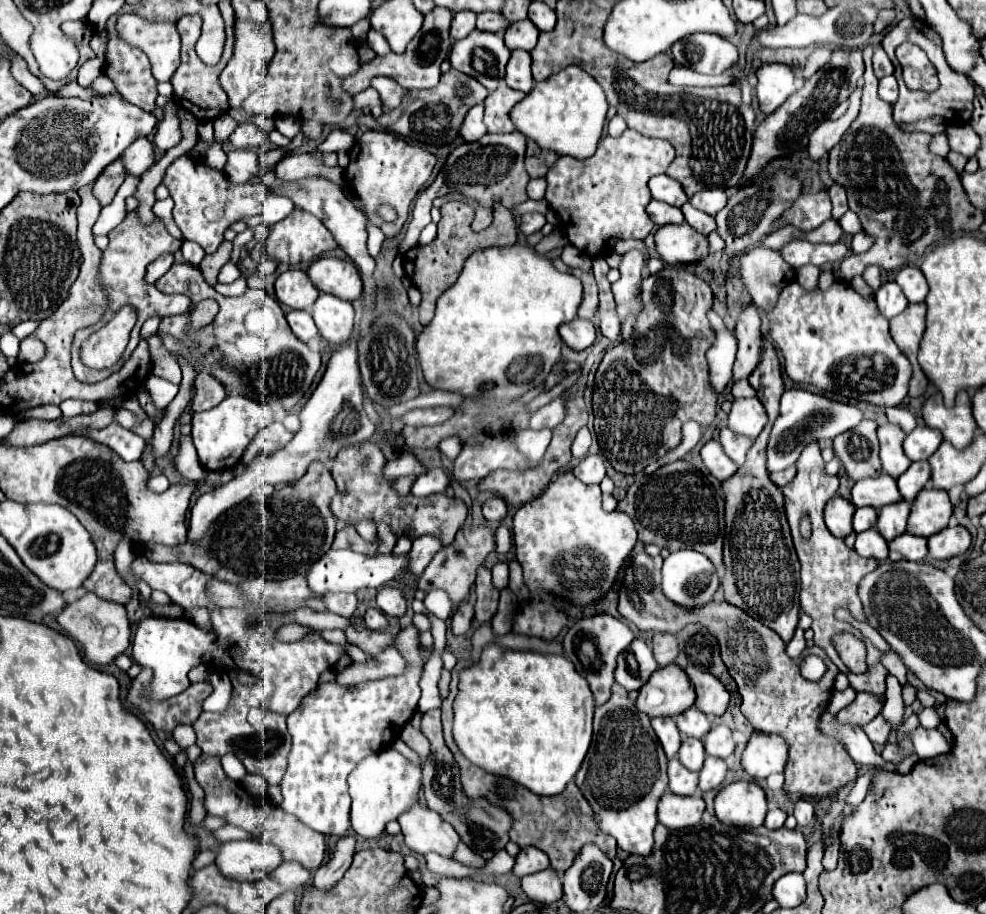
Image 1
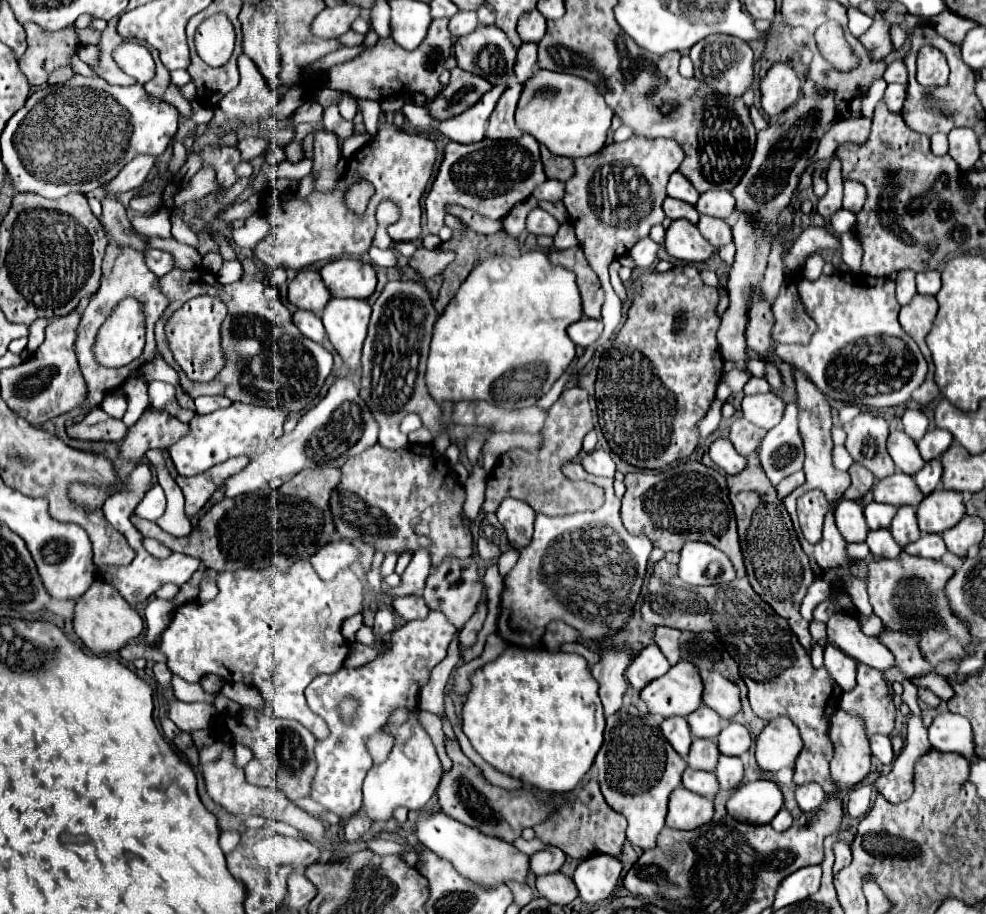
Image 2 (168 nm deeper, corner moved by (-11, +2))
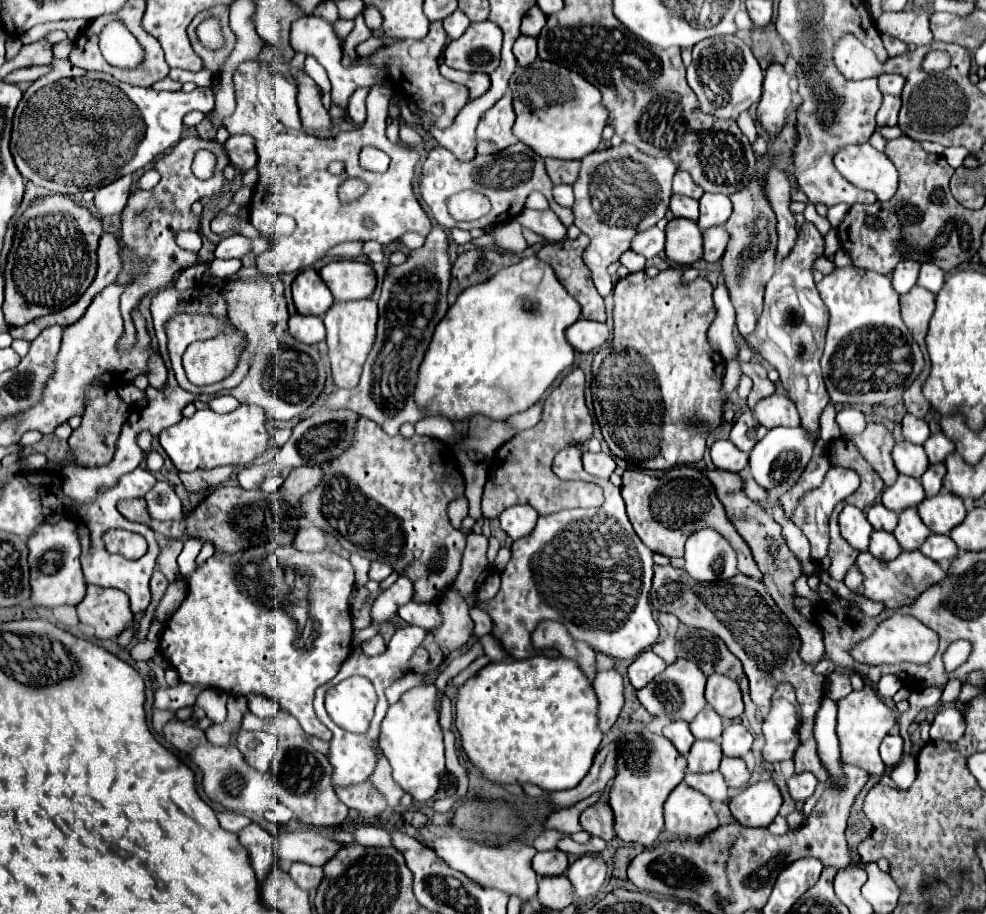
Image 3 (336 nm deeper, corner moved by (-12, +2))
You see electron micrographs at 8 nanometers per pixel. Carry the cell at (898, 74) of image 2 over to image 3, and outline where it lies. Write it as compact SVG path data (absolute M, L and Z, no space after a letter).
M883 75L879 77L879 89L883 95L899 95L903 89L903 79L899 75Z

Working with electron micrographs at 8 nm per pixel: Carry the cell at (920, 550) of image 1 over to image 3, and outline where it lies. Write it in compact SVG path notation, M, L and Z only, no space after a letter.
M929 535L919 551L933 561L941 561L953 559L957 555L957 545L949 535Z

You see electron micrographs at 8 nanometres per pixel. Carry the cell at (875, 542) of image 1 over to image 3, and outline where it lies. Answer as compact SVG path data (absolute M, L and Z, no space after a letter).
M873 531L871 543L869 543L869 553L881 561L891 561L901 553L901 547L895 539L893 533L887 531Z

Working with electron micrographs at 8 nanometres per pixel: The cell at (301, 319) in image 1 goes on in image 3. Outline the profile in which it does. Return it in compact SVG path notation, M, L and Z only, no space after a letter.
M293 315L289 319L289 333L303 343L319 343L325 339L325 325L321 317Z

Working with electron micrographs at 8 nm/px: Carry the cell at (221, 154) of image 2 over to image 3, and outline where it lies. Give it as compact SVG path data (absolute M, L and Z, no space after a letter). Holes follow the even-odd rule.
M183 137L167 155L155 161L153 169L159 171L161 181L151 191L133 191L125 209L121 211L121 243L123 247L131 249L133 253L133 267L131 267L131 283L119 297L119 309L125 319L125 345L135 343L135 325L131 319L131 311L141 303L147 293L153 293L165 287L177 273L183 269L197 265L197 253L185 251L175 243L175 235L179 231L199 231L201 216L191 212L191 205L203 197L211 197L219 193L221 185L225 183L221 171L227 165L227 153L223 144L217 141L201 139L201 137ZM199 149L209 149L217 157L215 173L211 179L197 179L191 173L191 161Z

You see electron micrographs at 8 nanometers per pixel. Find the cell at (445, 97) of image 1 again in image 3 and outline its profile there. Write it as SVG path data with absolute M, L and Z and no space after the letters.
M441 65L441 75L451 79L451 81L455 81L455 83L467 85L473 99L483 95L489 89L489 85L491 85L487 73L465 73L465 71L455 71L455 69L447 67L447 65Z

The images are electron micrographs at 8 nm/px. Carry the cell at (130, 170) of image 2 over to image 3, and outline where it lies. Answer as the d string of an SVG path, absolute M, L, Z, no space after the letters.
M133 175L121 177L119 181L113 181L105 187L99 187L95 193L95 199L93 199L99 215L101 217L119 215L127 203L127 197L131 193L131 185L133 185Z

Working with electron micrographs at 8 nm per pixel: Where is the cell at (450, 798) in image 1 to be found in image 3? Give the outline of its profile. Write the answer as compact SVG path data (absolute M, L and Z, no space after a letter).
M611 741L609 745L601 747L597 751L595 761L593 761L589 773L585 775L585 779L573 789L563 789L563 791L551 793L551 797L547 797L547 801L553 805L571 807L583 799L587 799L595 791L607 789L607 783L615 777L615 763L617 763L615 751L617 751L617 741Z

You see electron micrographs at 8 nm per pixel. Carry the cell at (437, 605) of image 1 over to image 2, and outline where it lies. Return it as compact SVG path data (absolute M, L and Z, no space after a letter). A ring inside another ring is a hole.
M430 611L430 615L426 619L416 619L410 623L404 623L402 627L398 627L392 633L392 649L388 653L382 653L376 661L360 667L360 669L338 669L336 673L330 675L318 675L306 689L306 701L312 713L320 715L328 729L330 735L322 741L316 741L314 747L314 755L316 755L316 773L312 779L312 787L310 787L310 797L314 801L318 801L320 805L324 805L326 809L330 809L332 813L336 813L340 819L350 819L352 815L356 815L360 811L362 805L362 781L366 771L372 767L372 757L366 749L366 741L368 737L372 737L374 733L378 733L390 719L390 715L396 711L396 707L408 707L414 709L418 705L418 695L420 689L424 685L428 685L430 681L430 671L446 657L446 649L448 643L452 641L452 635L456 633L456 627L448 621L448 617L440 611ZM342 699L358 699L358 707L356 713L350 721L344 721L340 715L340 703Z

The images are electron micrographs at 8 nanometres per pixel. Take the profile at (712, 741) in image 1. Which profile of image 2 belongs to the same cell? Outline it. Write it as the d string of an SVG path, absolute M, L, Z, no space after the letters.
M730 721L718 735L718 749L722 755L742 755L750 747L750 733L744 725Z

